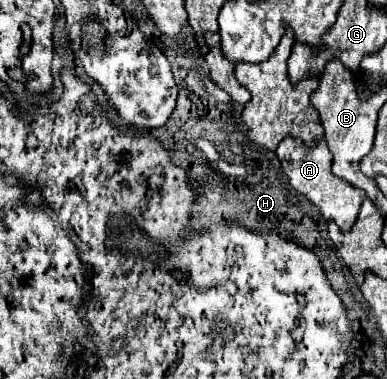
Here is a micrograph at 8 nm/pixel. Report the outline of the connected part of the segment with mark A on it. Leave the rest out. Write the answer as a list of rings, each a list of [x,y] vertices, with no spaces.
[[[284,138],[278,144],[276,154],[278,154],[278,160],[282,164],[284,174],[288,176],[290,186],[296,192],[300,192],[304,198],[308,198],[312,204],[316,204],[318,210],[322,212],[322,218],[334,220],[340,226],[342,232],[350,232],[350,228],[356,220],[356,214],[360,210],[360,204],[366,198],[366,194],[364,194],[364,190],[354,188],[352,184],[348,184],[348,182],[344,182],[344,180],[340,180],[332,174],[332,170],[330,170],[332,154],[328,152],[326,142],[320,140],[314,150],[308,150],[308,148],[304,148],[304,144],[300,140]]]

